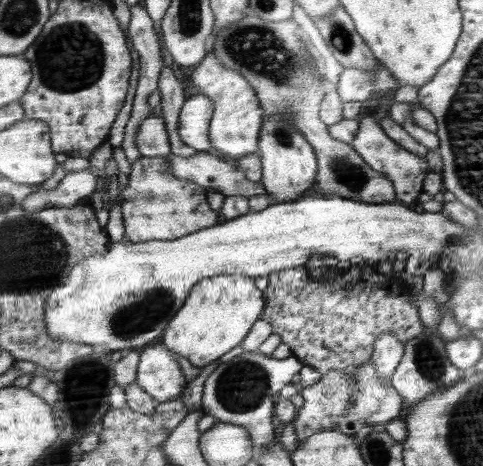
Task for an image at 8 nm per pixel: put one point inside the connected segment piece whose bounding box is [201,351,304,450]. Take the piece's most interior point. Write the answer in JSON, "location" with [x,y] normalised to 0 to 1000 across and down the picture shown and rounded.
{"location":[499,839]}

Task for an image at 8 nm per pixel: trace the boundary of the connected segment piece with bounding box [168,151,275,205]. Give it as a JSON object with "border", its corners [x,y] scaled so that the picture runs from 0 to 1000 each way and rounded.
{"border":[[[408,324],[393,337],[373,337],[356,328],[350,335],[348,361],[362,382],[402,391],[424,408],[455,410],[464,421],[501,418],[518,425],[542,416],[559,440],[569,433],[540,393],[516,391],[499,373],[495,358],[472,350],[462,337],[429,324]]]}

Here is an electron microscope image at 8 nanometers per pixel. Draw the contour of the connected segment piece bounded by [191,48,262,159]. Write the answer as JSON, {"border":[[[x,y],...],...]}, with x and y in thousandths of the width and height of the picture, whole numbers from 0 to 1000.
{"border":[[[433,103],[429,122],[404,146],[395,161],[402,187],[410,200],[437,210],[445,223],[435,275],[439,318],[484,341],[534,328],[542,283],[542,236],[526,191],[518,189],[518,180],[497,159],[458,142],[441,116],[441,103]]]}

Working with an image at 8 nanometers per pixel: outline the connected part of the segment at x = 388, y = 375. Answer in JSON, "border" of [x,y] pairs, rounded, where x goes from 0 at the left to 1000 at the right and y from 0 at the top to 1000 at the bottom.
{"border":[[[795,712],[778,725],[774,758],[768,762],[774,794],[787,815],[810,820],[812,803],[836,764],[834,736],[816,712]]]}

